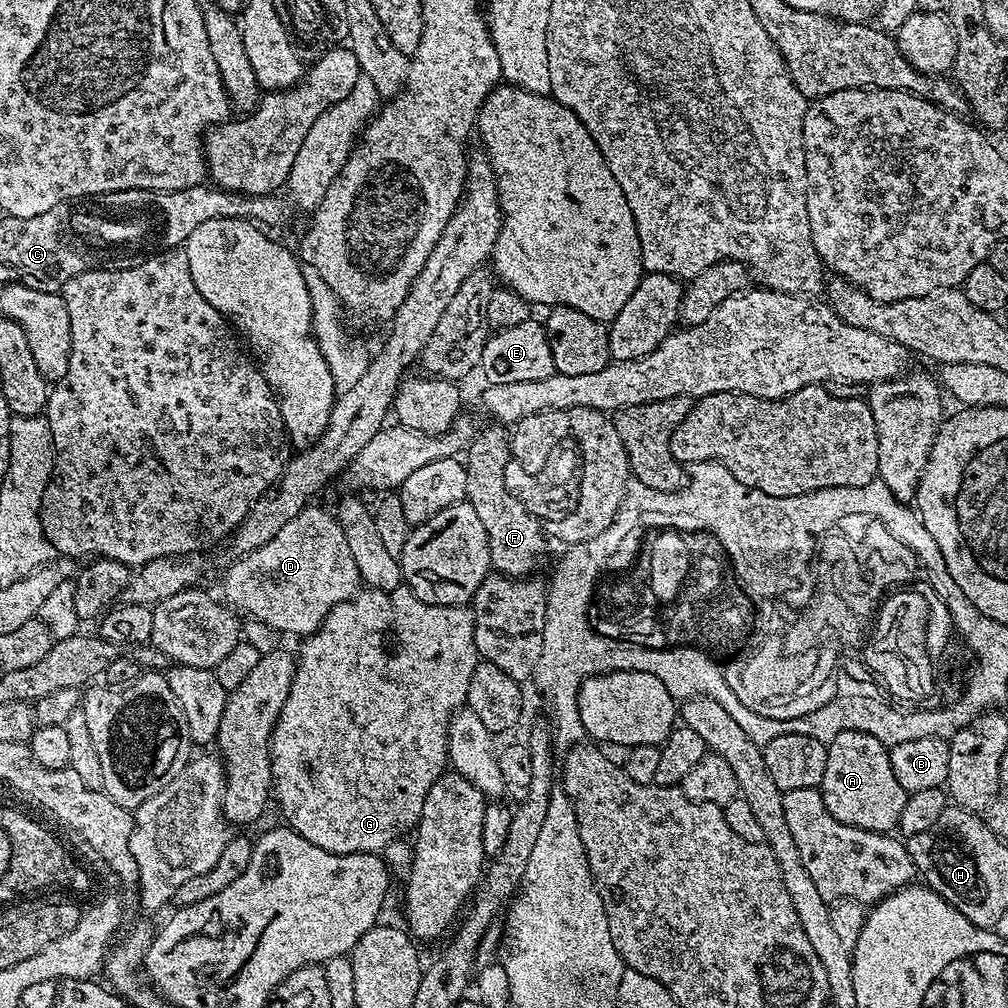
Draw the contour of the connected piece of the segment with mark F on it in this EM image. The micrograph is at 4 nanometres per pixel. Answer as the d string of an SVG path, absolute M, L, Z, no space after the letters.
M481 427L472 445L466 449L466 503L474 506L486 530L492 568L499 575L528 578L544 556L546 533L540 521L528 513L528 506L515 491L508 489L508 464L513 463L510 436L503 427Z

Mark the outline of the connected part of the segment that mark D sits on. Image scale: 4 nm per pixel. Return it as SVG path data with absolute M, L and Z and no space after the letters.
M309 506L303 508L266 546L258 546L249 556L241 556L231 561L228 573L224 576L223 603L231 606L237 613L265 624L279 634L289 632L292 636L303 638L320 629L326 614L335 604L341 604L356 595L362 581L360 571L354 562L354 554L350 554L350 546L346 546L344 527L336 521L335 515L324 508Z

